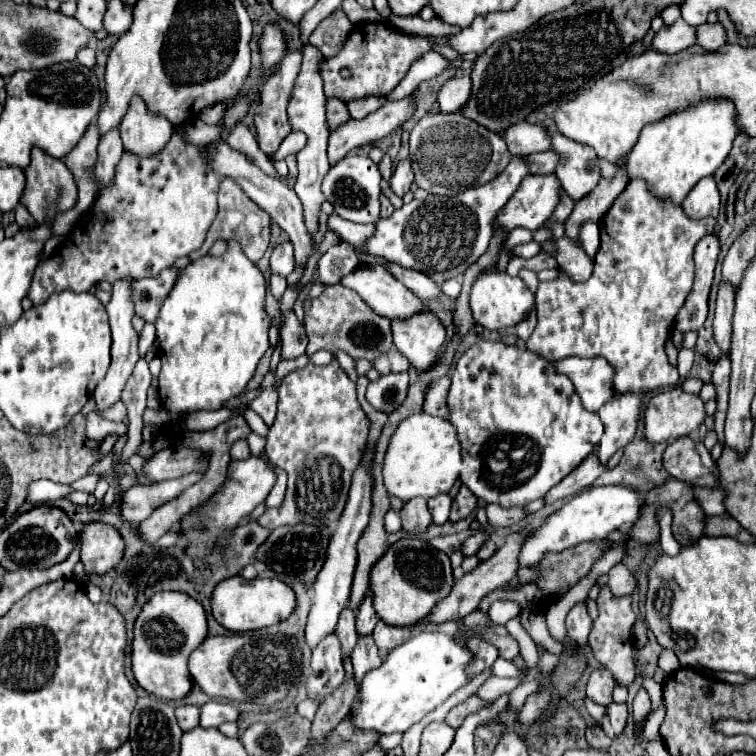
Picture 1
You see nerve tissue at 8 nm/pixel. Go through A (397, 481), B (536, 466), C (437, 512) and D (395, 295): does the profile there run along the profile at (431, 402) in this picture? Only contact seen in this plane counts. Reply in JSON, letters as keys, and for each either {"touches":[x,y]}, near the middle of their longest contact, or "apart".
{"A":{"touches":[434,416]},"B":{"touches":[447,395]},"C":"apart","D":"apart"}

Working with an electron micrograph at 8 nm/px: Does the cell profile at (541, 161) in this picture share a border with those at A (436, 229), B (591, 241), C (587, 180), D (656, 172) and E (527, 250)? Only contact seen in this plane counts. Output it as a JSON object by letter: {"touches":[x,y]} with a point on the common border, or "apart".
{"A":{"touches":[527,164]},"B":"apart","C":{"touches":[559,159]},"D":"apart","E":"apart"}

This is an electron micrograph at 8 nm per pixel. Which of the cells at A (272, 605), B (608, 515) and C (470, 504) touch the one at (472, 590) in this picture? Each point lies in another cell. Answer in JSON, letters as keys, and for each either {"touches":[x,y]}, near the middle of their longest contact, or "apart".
{"A":"apart","B":{"touches":[520,548]},"C":"apart"}

